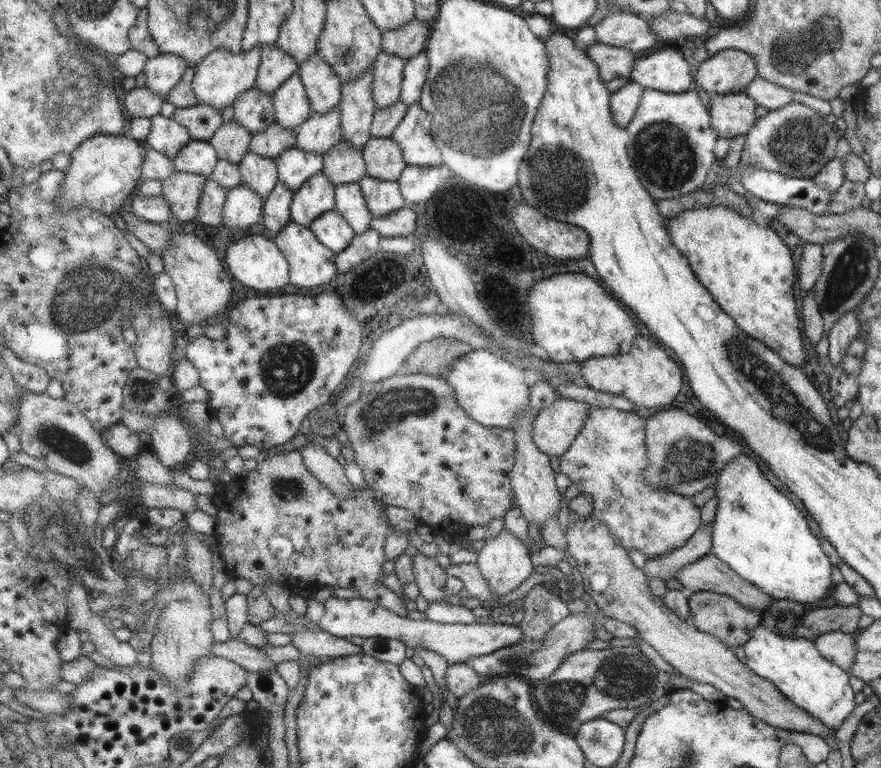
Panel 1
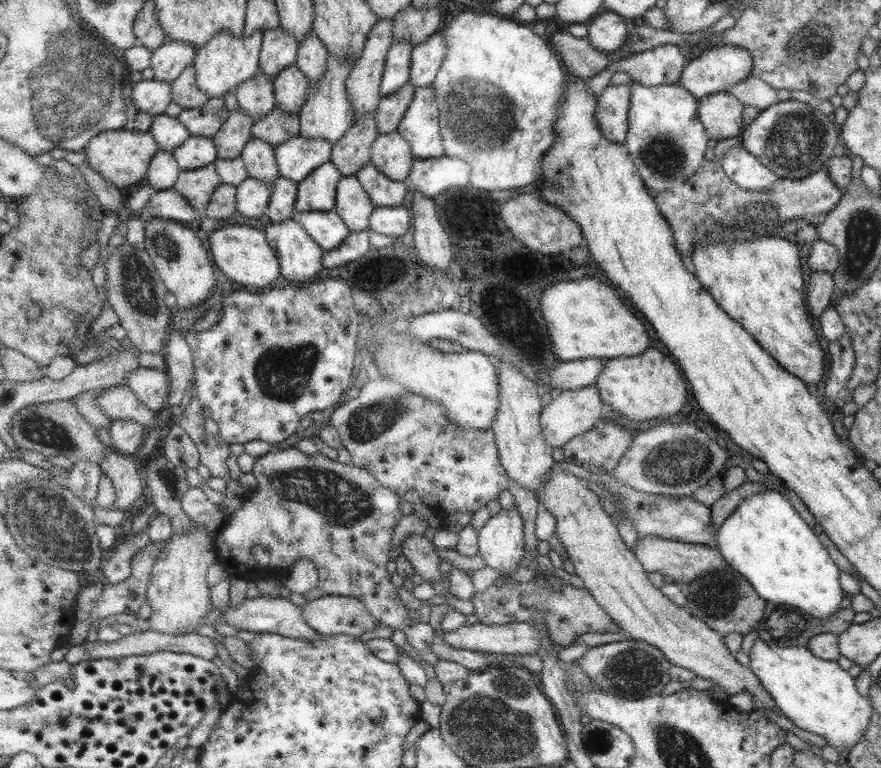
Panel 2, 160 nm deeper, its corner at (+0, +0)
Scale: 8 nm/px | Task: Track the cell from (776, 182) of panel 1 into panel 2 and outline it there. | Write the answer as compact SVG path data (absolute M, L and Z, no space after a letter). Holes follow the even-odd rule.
M741 145L729 148L719 165L731 182L745 190L764 191L779 182L775 174L762 166Z

